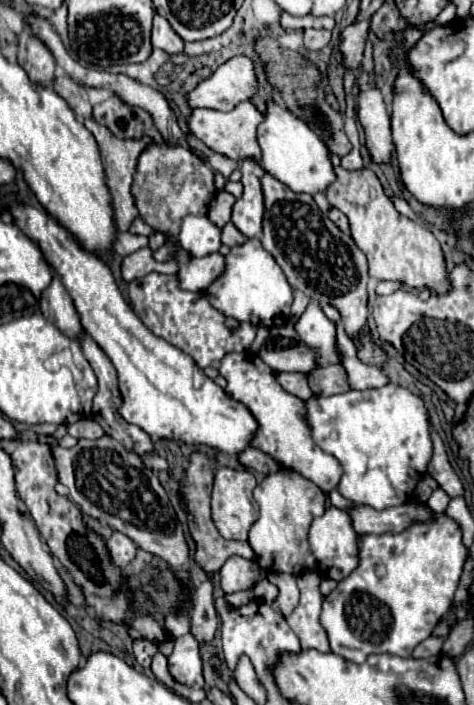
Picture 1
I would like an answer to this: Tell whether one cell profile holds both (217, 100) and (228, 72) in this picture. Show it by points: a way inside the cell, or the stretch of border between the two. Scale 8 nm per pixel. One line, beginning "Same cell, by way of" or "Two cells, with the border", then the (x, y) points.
Same cell, by way of (225, 86)

